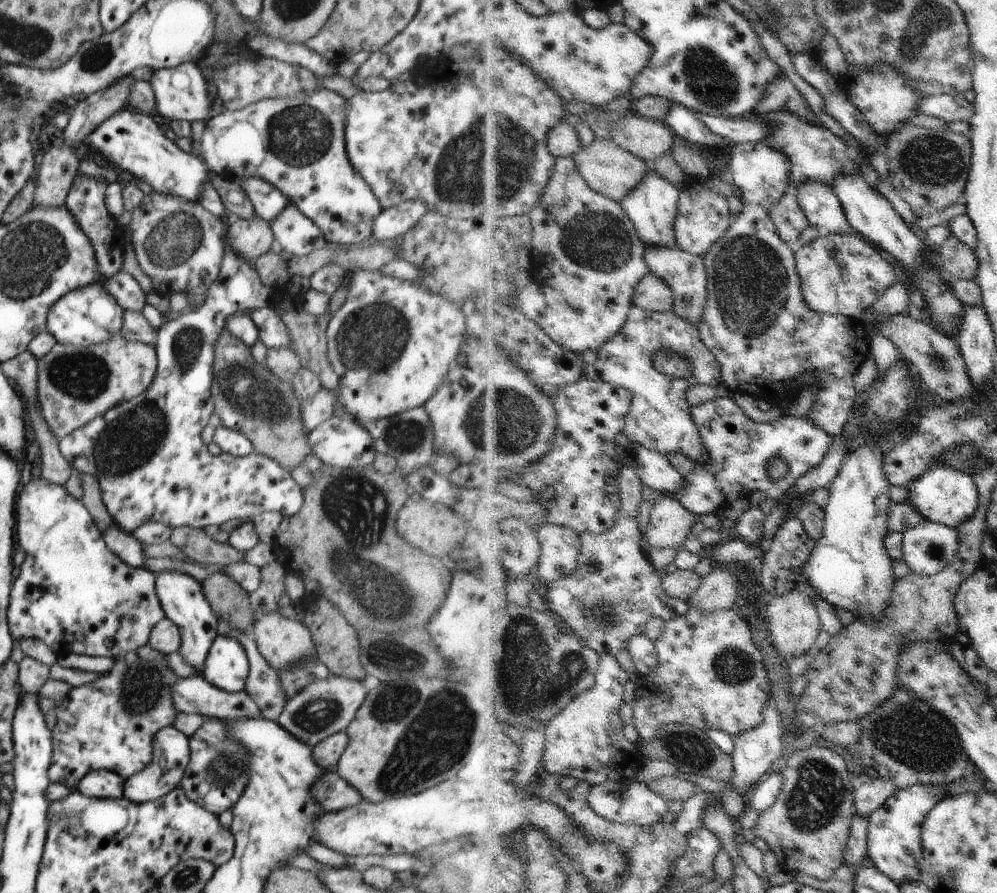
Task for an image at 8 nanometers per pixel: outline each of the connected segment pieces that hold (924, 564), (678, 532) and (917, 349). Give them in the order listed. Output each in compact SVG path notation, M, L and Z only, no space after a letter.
M925 520L905 533L904 560L918 574L935 575L951 564L959 547L956 528Z
M661 496L650 513L645 537L653 548L682 548L684 542L692 537L692 528L699 522L698 514L688 510L680 500L672 496Z
M898 314L898 316L890 316L886 320L878 320L874 318L880 336L889 338L900 350L901 356L914 364L919 370L921 381L928 388L929 393L940 396L950 403L956 398L976 397L976 390L972 386L970 375L967 371L967 365L964 362L962 351L959 345L948 335L941 334L936 329L924 324L922 321L912 318L906 314Z

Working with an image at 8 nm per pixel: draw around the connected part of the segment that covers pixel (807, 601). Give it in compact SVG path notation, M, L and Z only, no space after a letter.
M794 590L790 594L772 599L767 619L769 620L772 642L786 661L815 651L816 640L818 640L820 633L824 631L822 614L816 606L814 596L800 592L800 590Z

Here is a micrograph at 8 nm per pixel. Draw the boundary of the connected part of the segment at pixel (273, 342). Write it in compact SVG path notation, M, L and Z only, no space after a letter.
M270 307L256 308L249 313L252 322L260 330L260 341L270 348L289 348L292 346L290 330L286 324L278 318L276 312Z

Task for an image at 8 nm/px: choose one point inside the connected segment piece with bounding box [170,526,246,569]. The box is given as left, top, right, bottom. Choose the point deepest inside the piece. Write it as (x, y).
(194, 543)

